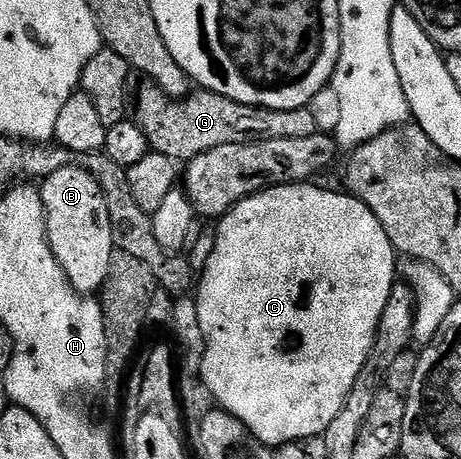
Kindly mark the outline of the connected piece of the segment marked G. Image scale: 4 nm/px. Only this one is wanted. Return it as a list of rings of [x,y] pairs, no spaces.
[[[145,76],[133,83],[129,109],[132,120],[145,133],[153,153],[172,156],[179,164],[224,144],[301,140],[304,136],[319,133],[316,116],[305,106],[295,110],[266,110],[262,106],[240,104],[236,100],[228,100],[228,96],[203,89],[179,100],[164,92],[156,80]]]

